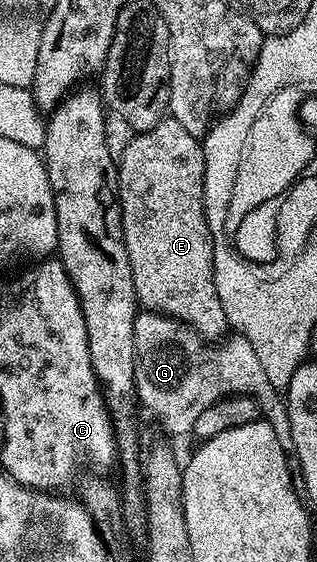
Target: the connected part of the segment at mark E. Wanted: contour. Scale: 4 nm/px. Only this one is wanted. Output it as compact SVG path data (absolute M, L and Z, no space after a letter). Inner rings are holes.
M167 115L157 123L157 127L136 133L129 147L125 147L125 151L118 157L117 164L123 238L129 251L129 267L133 271L133 287L138 304L144 310L178 319L204 339L222 338L229 326L221 307L221 299L217 299L213 239L203 206L205 159L200 138L185 131L185 127L181 127L175 117Z

